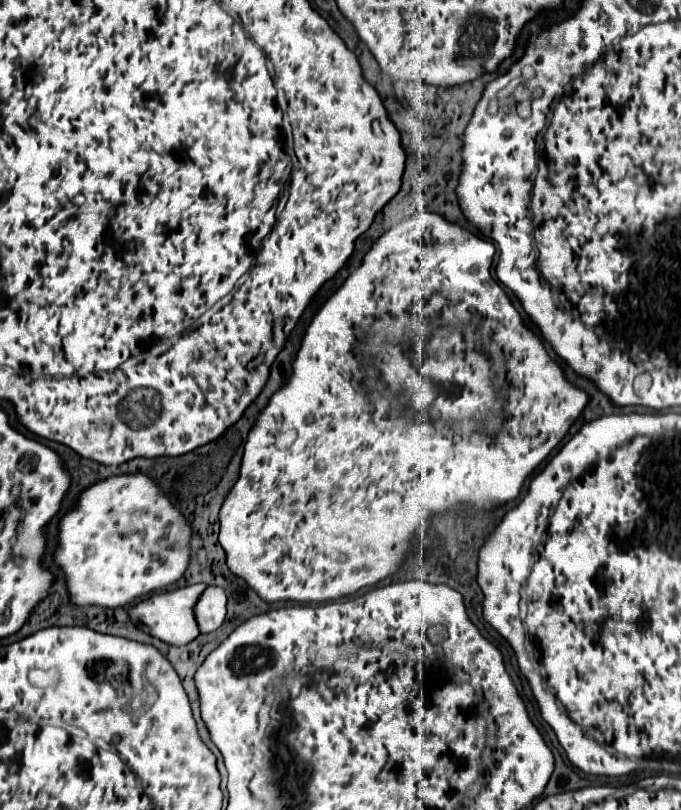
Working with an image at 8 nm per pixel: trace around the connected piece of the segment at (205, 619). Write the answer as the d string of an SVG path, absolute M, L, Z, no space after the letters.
M209 586L205 590L205 596L201 596L201 602L195 606L197 624L201 626L201 634L217 630L227 616L227 596L221 586Z

